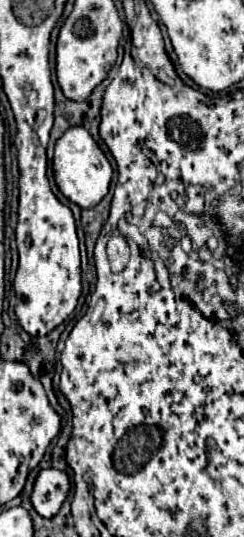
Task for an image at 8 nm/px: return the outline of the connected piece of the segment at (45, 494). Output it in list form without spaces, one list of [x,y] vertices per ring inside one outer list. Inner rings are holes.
[[[44,469],[40,471],[34,491],[32,491],[32,505],[34,509],[50,519],[56,517],[70,493],[70,477],[66,471],[60,469]]]

